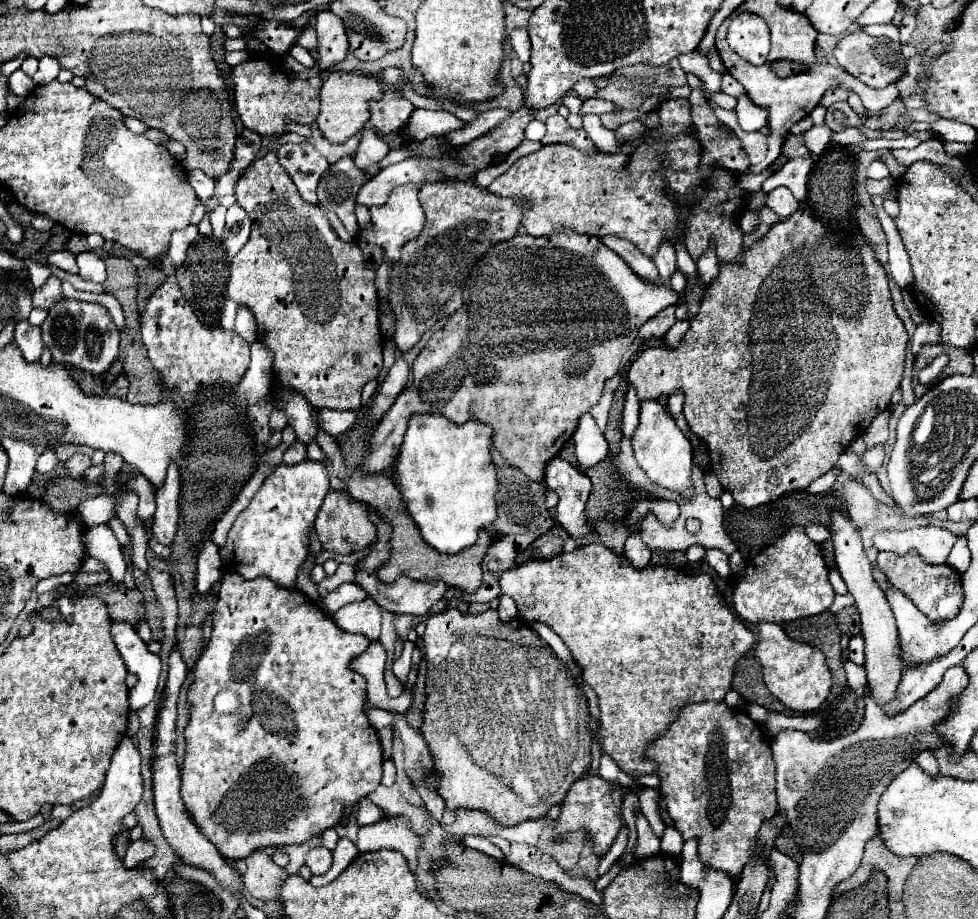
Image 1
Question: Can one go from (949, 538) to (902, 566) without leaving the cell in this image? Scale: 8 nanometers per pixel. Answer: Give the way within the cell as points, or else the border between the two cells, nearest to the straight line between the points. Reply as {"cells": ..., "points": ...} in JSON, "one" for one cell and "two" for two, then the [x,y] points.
{"cells":"two","points":[[879,552],[892,552],[893,554],[901,556],[915,553],[920,555],[920,557],[930,565],[947,564]]}

